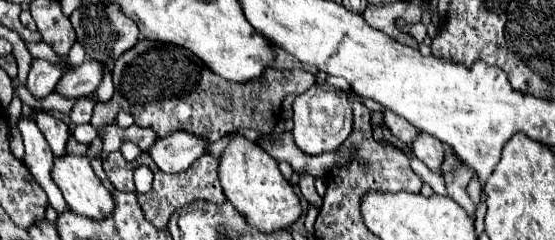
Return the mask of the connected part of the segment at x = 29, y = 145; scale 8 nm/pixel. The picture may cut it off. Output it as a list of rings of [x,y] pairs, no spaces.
[[[21,117],[19,121],[19,131],[23,135],[23,141],[25,141],[25,165],[27,169],[31,171],[33,179],[41,185],[41,189],[47,193],[49,197],[49,205],[61,215],[61,213],[67,213],[69,207],[59,191],[59,187],[55,185],[53,177],[51,177],[51,171],[53,171],[53,153],[49,151],[49,145],[45,143],[45,137],[41,135],[41,131],[37,129],[35,121],[29,121],[25,117]]]

